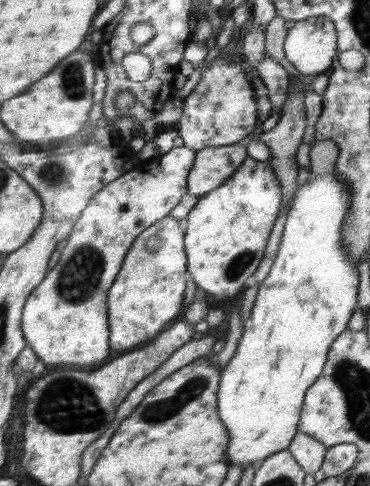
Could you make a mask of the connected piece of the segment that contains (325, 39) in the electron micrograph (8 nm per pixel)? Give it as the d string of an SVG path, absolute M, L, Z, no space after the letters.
M316 16L296 24L288 30L284 41L285 58L302 74L318 74L330 66L336 56L336 26L328 17Z

